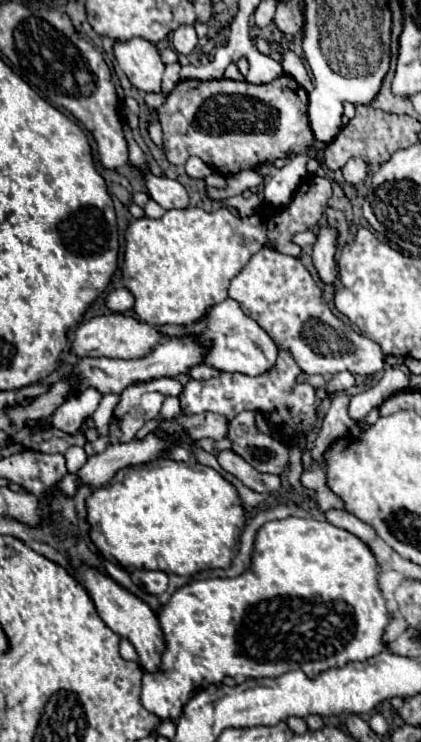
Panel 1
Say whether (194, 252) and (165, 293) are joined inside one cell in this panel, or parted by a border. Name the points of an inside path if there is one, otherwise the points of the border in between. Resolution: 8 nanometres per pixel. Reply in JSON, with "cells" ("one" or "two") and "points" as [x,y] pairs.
{"cells":"one","points":[[184,278]]}

